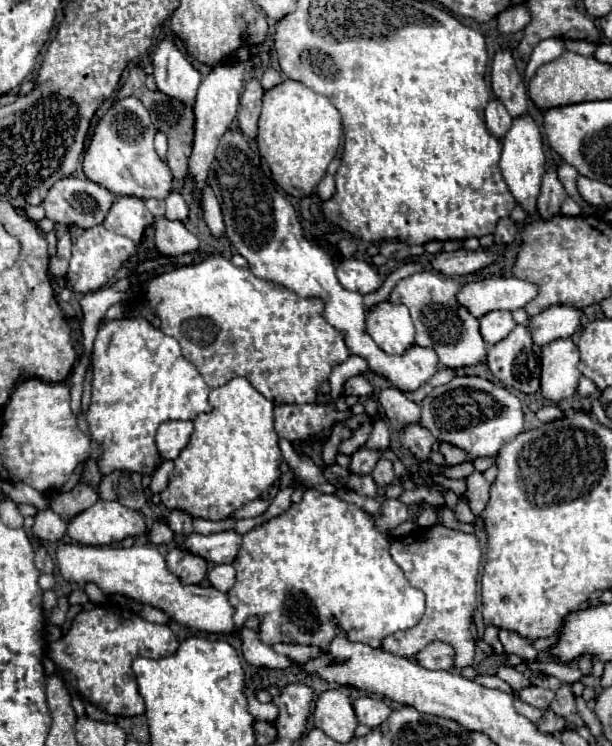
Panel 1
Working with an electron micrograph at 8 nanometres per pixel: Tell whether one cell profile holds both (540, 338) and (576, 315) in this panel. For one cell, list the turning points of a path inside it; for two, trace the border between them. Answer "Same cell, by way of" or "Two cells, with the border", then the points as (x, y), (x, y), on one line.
Same cell, by way of (548, 324)

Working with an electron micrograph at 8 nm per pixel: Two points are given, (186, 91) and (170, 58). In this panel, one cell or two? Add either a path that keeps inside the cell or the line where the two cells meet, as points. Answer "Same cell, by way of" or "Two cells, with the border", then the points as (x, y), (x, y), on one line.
Same cell, by way of (185, 71)

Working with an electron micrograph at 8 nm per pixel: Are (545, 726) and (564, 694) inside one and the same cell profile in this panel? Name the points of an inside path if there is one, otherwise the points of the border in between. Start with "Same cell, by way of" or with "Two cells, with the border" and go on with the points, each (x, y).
Two cells, with the border (550, 707), (551, 710), (557, 716), (563, 718), (564, 720), (567, 720), (567, 722), (569, 722), (571, 726)

